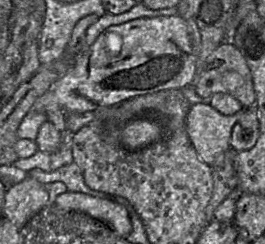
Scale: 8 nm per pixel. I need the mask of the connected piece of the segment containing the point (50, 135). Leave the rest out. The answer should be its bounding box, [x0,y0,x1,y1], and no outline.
[35,121,74,170]

